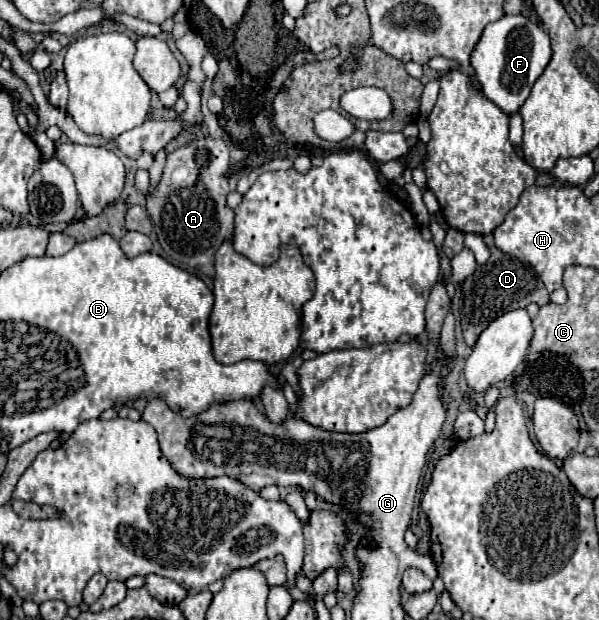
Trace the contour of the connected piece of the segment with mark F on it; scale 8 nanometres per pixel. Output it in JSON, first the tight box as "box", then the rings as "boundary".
{"box":[472,16,552,114],"boundary":[[[502,16],[484,28],[478,46],[472,52],[472,68],[482,84],[482,92],[506,114],[518,112],[530,94],[532,84],[544,72],[552,58],[550,36],[524,16]]]}

